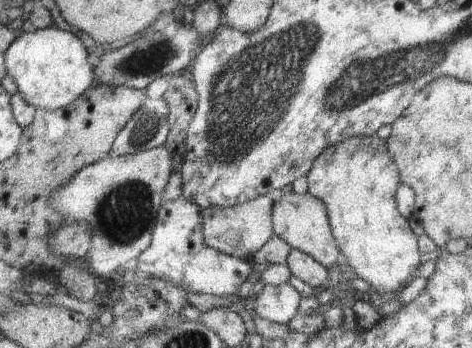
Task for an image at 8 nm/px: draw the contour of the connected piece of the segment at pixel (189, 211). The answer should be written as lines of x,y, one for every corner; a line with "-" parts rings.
183,194
175,200
165,200
159,211
151,246
134,265
148,275
180,283
193,293
215,296
239,294
241,283
245,284
251,274
253,260
240,259
211,248
204,239
202,210

